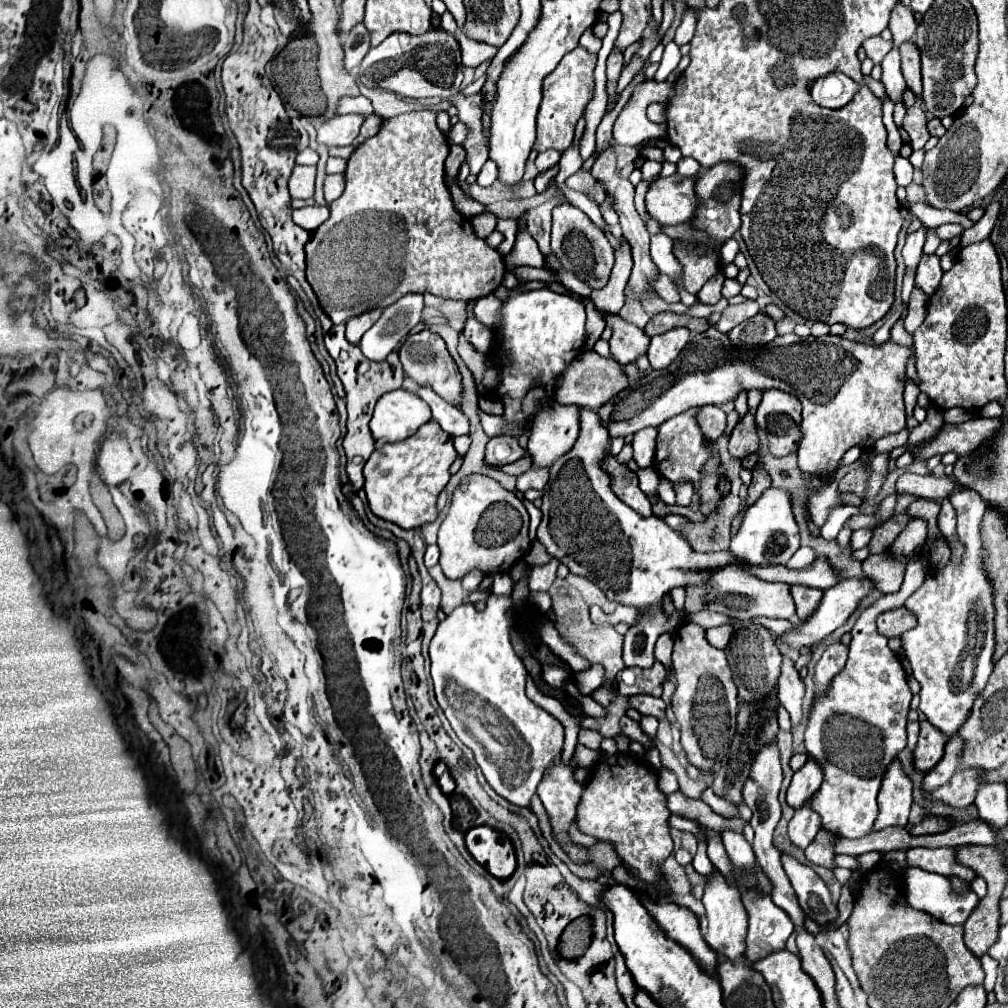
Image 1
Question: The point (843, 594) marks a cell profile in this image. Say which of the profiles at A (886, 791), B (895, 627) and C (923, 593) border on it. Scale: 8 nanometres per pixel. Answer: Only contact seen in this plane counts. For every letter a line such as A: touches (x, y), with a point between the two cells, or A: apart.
A: apart
B: apart
C: apart

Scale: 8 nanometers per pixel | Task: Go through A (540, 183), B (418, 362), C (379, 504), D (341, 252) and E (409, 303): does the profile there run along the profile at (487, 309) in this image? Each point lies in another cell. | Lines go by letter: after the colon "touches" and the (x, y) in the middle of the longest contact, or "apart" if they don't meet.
A: apart
B: apart
C: apart
D: touches (485, 295)
E: apart

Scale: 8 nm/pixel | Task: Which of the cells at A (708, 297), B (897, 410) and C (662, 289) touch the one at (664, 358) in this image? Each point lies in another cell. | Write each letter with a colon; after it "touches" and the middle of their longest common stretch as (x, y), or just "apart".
A: apart
B: touches (676, 358)
C: apart

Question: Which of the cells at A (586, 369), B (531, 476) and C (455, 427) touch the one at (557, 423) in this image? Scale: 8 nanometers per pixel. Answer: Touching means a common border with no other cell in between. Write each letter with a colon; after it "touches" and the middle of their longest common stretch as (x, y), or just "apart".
A: touches (568, 404)
B: touches (540, 467)
C: apart

